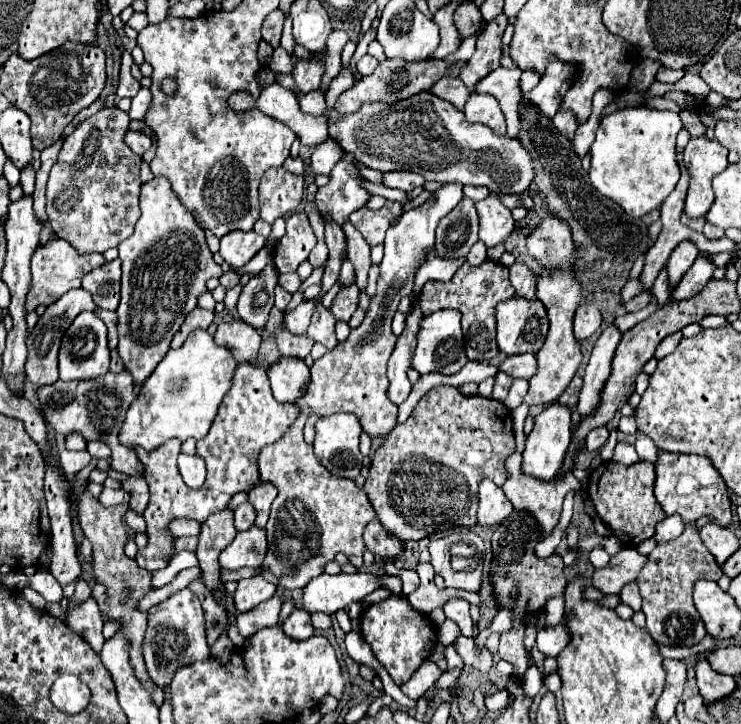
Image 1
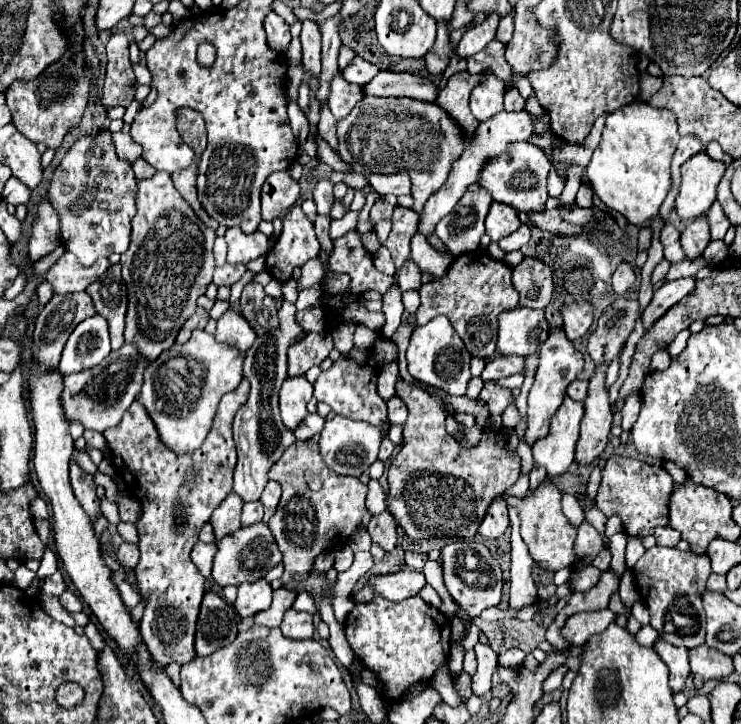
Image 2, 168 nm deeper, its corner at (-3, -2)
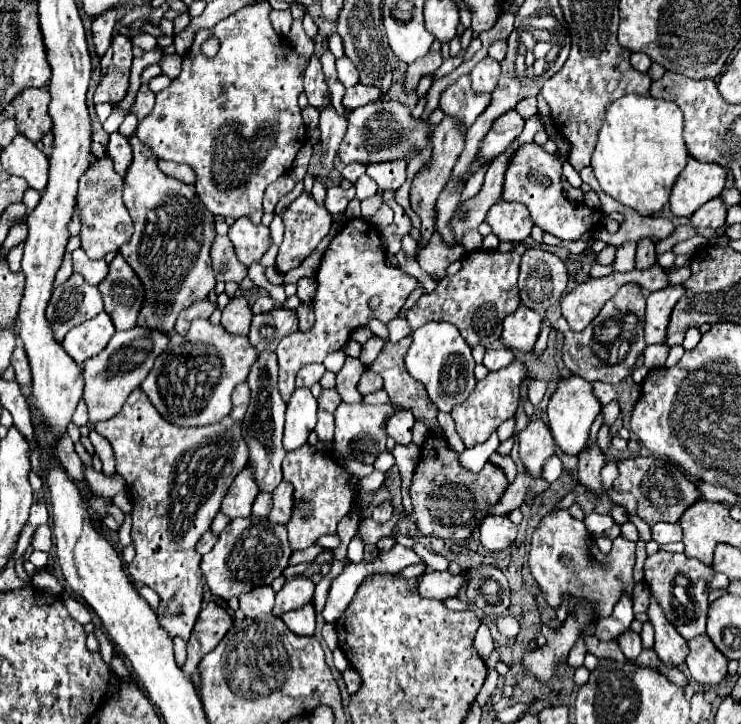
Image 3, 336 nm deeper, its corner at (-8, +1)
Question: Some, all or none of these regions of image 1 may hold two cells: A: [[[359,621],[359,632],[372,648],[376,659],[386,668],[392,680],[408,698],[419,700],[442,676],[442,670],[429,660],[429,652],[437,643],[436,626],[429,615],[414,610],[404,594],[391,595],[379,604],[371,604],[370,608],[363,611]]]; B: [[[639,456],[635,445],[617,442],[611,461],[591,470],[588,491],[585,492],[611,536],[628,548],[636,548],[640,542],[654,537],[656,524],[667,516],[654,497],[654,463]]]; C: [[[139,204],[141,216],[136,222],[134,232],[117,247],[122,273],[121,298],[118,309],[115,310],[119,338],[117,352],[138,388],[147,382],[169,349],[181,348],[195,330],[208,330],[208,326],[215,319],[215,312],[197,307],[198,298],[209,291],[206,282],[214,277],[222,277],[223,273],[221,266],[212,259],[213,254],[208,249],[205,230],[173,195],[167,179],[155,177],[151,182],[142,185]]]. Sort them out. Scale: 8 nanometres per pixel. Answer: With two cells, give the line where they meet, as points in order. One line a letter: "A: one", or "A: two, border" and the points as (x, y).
A: two, border (428, 659), (426, 658), (411, 676), (399, 685)
B: two, border (611, 461), (617, 461), (623, 465), (630, 465), (640, 461)
C: two, border (197, 307), (183, 319), (171, 338), (171, 348)

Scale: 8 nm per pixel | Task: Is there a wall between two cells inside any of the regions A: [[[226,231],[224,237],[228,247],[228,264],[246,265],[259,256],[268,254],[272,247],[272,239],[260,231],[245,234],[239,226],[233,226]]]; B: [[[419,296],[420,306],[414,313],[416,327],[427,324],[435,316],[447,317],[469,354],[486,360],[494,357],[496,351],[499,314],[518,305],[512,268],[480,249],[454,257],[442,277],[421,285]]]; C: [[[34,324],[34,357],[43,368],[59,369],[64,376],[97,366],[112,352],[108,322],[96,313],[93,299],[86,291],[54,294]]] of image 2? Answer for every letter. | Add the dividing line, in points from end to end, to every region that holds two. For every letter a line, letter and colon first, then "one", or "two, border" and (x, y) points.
A: one
B: one
C: two, border (95, 312), (93, 315), (86, 317), (68, 335), (62, 347), (57, 364), (58, 368)

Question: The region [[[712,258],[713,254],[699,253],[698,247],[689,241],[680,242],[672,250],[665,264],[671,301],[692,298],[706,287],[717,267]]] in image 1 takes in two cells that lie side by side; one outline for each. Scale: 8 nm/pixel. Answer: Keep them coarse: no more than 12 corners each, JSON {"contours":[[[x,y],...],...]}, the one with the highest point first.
{"contours":[[[683,241],[667,260],[668,291],[672,293],[699,255]],[[699,253],[671,301],[692,298],[712,280],[711,253]]]}

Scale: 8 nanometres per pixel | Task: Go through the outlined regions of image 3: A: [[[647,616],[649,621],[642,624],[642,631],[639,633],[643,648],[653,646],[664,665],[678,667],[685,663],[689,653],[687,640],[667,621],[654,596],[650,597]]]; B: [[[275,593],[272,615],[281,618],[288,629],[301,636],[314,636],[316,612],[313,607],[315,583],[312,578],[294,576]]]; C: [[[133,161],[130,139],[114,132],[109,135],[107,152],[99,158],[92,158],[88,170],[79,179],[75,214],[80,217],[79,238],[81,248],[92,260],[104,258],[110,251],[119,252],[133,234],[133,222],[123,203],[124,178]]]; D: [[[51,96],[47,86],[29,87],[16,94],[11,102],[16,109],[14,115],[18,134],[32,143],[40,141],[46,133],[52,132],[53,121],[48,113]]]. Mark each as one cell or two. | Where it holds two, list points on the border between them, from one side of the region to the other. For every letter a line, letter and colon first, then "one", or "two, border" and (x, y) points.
A: two, border (649, 619), (654, 631), (654, 642), (652, 645)
B: two, border (311, 603), (288, 610), (281, 618)
C: two, border (108, 151), (112, 166), (124, 176)
D: one

